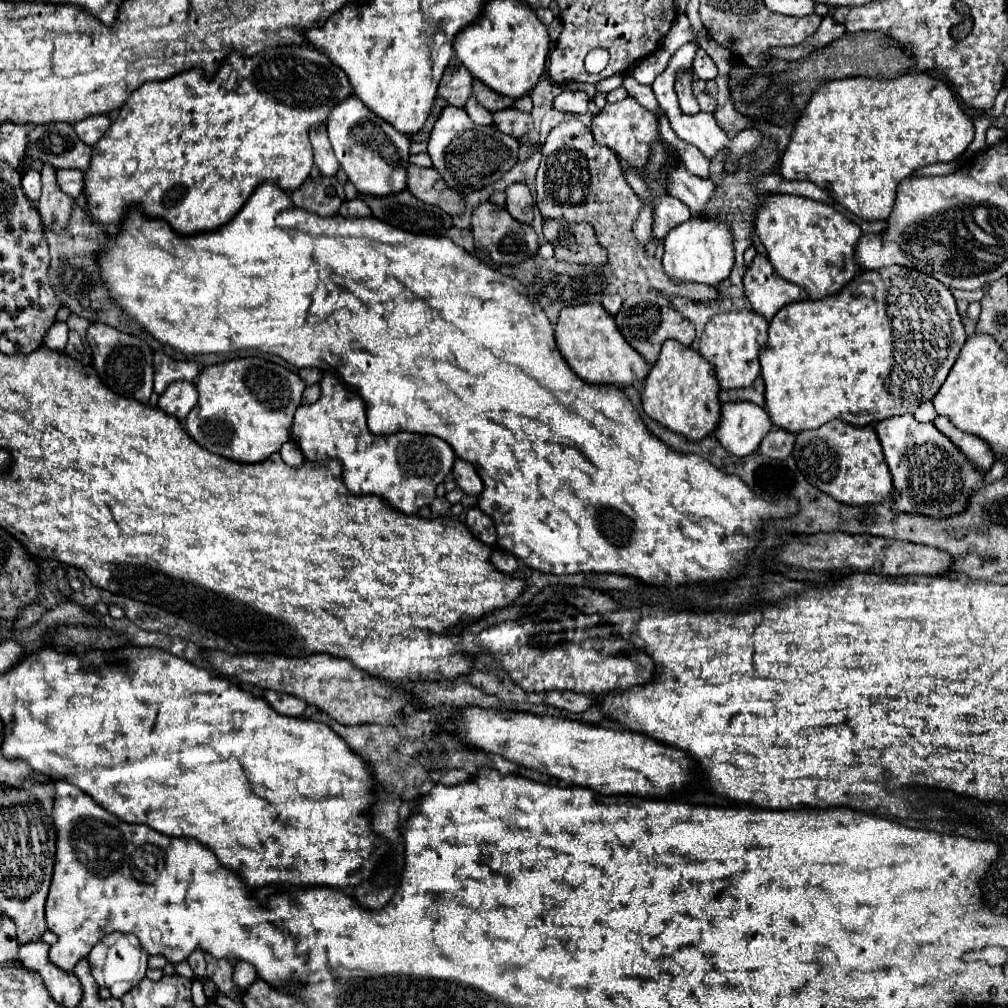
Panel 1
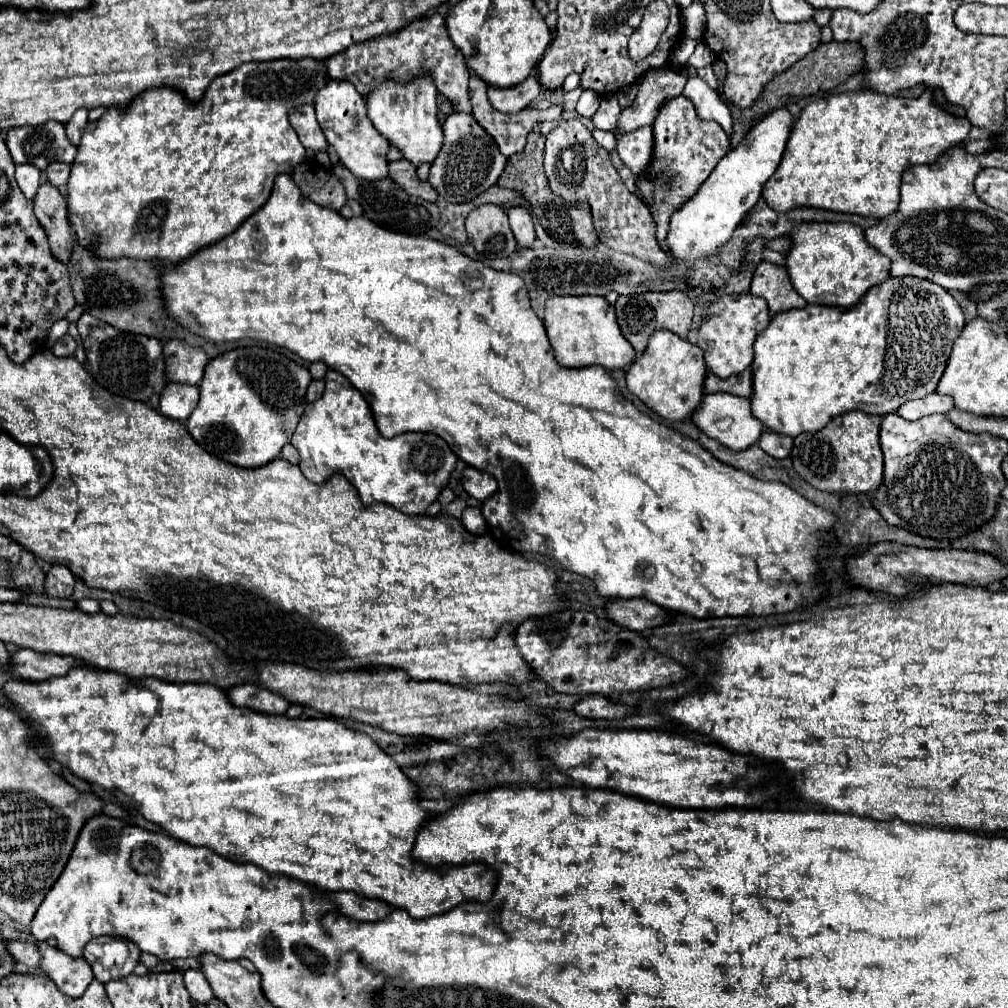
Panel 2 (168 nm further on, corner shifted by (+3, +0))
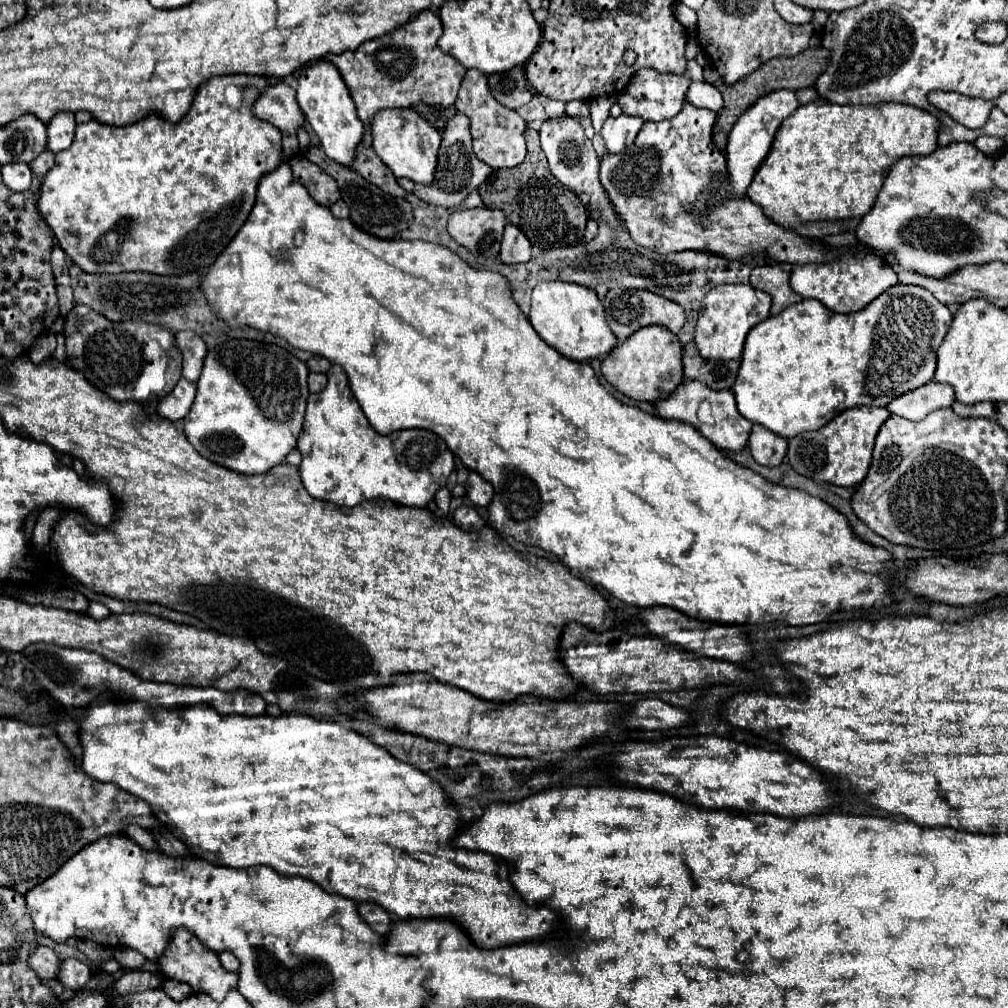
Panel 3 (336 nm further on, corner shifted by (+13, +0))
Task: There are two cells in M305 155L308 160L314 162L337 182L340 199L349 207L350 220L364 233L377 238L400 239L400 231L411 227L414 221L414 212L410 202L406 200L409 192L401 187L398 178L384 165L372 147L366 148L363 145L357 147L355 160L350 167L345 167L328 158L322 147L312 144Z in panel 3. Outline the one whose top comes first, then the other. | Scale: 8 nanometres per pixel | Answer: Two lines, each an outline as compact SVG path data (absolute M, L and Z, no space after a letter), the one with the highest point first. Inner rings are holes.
M311 144L310 149L305 152L305 155L308 160L314 162L337 182L340 190L340 199L349 207L350 220L360 230L363 230L364 233L371 234L372 237L377 238L400 239L400 231L405 231L408 227L411 227L414 221L414 212L413 207L406 198L386 194L378 186L374 186L371 182L366 181L353 168L345 167L328 158L322 147Z
M363 145L357 147L355 160L350 168L353 168L366 181L378 186L380 190L390 194L390 196L406 198L409 194L401 187L398 178L384 165L384 162L377 156L372 147L366 148Z

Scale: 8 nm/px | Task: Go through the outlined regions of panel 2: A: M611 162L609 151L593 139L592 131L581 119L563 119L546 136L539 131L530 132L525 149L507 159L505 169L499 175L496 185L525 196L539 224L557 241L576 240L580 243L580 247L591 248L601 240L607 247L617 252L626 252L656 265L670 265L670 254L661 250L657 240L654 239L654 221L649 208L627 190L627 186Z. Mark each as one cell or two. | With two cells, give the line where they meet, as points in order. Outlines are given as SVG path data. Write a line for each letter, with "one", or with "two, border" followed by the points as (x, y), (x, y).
A: two, border (546, 136), (543, 166), (550, 189), (568, 202), (585, 202), (588, 205), (598, 239)

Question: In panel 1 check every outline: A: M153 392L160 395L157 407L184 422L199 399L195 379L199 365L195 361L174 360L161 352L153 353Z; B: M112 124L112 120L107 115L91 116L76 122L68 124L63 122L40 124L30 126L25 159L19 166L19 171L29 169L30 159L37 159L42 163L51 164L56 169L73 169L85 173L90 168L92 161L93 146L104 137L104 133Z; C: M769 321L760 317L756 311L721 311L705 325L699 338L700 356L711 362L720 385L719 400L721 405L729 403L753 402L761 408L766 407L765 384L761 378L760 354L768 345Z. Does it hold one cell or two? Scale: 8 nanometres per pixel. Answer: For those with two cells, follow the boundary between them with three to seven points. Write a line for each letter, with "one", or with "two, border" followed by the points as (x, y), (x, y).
A: two, border (194, 383), (184, 379), (174, 380), (161, 395)
B: two, border (73, 124), (72, 126), (76, 134), (92, 147)
C: two, border (760, 377), (747, 388), (721, 390)

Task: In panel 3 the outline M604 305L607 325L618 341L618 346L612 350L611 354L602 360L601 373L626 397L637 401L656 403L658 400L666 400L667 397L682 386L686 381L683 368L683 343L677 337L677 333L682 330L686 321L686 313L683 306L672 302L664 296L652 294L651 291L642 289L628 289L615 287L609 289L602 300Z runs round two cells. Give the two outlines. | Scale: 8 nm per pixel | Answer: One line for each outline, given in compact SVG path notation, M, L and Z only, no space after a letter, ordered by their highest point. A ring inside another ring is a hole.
M615 287L607 291L602 304L604 305L607 325L609 325L611 332L615 334L618 343L625 342L631 334L649 325L664 326L672 334L677 335L682 330L686 321L686 313L683 306L680 306L677 302L668 300L664 296L652 294L648 290Z
M649 325L631 334L625 342L618 343L611 354L602 360L601 373L626 397L637 401L656 403L682 386L686 381L683 368L683 343L668 328Z

